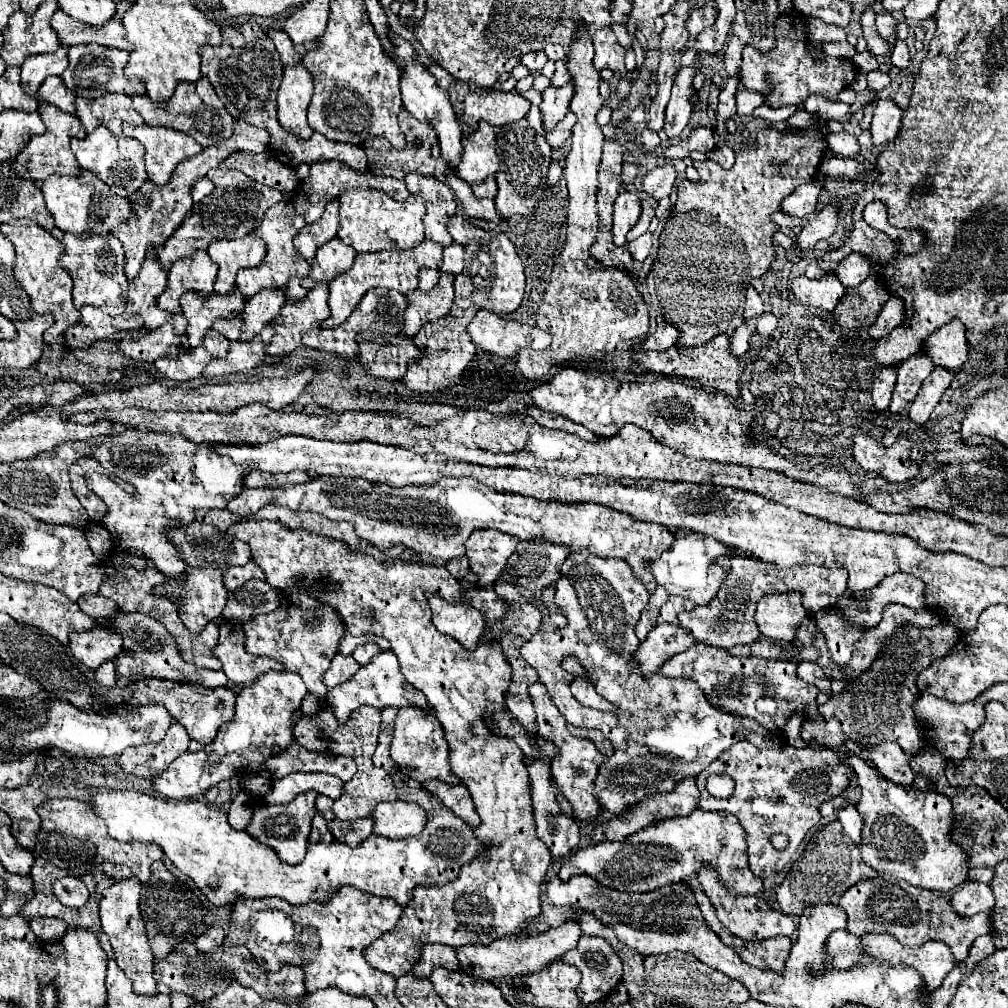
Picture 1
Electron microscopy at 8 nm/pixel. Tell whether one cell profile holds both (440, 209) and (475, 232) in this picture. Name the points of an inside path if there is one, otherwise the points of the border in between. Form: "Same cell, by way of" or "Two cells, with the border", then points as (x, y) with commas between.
Two cells, with the border (453, 242), (452, 236), (449, 234), (447, 228), (447, 218), (450, 215), (455, 215), (460, 212)

